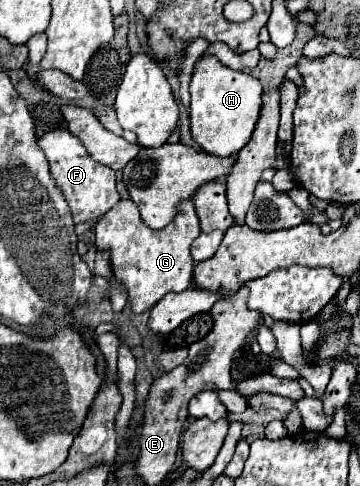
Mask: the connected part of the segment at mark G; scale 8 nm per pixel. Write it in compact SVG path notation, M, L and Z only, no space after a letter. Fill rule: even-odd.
M120 200L96 226L96 252L106 252L110 256L112 276L126 288L132 312L142 314L164 294L182 292L190 286L194 268L190 246L200 232L200 220L192 200L184 202L174 222L162 230L144 226L138 206L132 204L132 200Z

